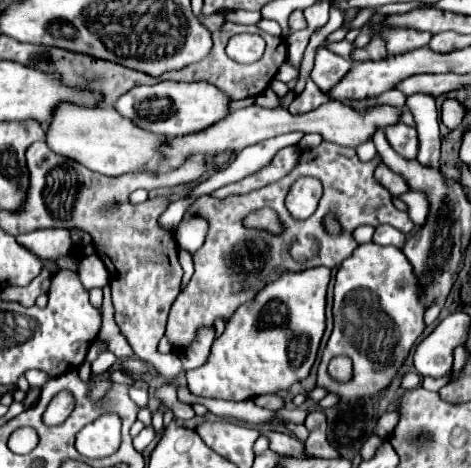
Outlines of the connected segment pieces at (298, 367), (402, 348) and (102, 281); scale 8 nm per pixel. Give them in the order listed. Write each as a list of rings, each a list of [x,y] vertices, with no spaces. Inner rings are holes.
[[[315,267],[301,273],[285,273],[275,283],[269,283],[257,293],[257,297],[241,305],[235,315],[225,323],[225,331],[215,339],[207,363],[199,369],[187,371],[189,391],[199,397],[245,401],[265,393],[277,393],[289,389],[293,383],[305,379],[315,363],[319,341],[325,331],[325,295],[331,279],[331,269]]]
[[[377,243],[359,245],[335,275],[335,329],[317,369],[317,387],[339,395],[341,403],[371,399],[383,393],[399,375],[399,367],[403,367],[415,341],[423,335],[425,311],[427,305],[419,279],[413,275],[403,251]],[[335,355],[351,357],[355,377],[349,383],[337,383],[327,375],[327,365]]]
[[[97,253],[81,259],[79,279],[83,281],[85,289],[95,289],[95,287],[103,289],[109,283],[109,271]]]

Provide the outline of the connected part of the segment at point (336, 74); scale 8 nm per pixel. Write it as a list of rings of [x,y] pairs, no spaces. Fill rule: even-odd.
[[[321,47],[315,55],[315,67],[311,71],[311,79],[321,91],[329,91],[349,69],[351,69],[351,63],[347,59]]]

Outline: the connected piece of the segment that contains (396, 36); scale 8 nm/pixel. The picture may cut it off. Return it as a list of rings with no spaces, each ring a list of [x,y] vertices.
[[[385,29],[381,31],[387,41],[389,53],[407,53],[411,49],[423,47],[429,43],[431,33],[427,31],[409,31],[409,29]]]

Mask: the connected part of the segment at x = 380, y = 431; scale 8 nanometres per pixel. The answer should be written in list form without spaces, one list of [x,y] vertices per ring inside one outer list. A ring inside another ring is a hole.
[[[387,411],[387,413],[383,413],[381,417],[379,417],[379,423],[377,423],[377,429],[375,429],[375,433],[379,435],[379,437],[389,437],[391,433],[393,433],[393,429],[395,429],[395,425],[399,423],[399,413],[397,411]]]

